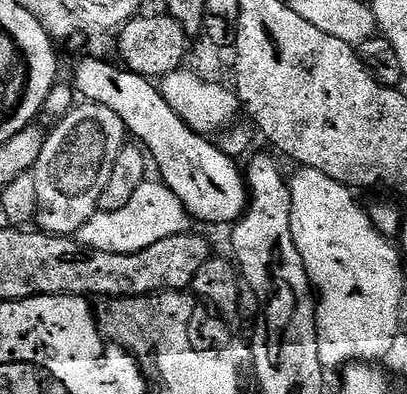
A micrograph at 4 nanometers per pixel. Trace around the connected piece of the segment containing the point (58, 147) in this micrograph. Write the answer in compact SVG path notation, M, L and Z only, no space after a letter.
M76 104L68 116L52 128L56 129L46 134L33 170L39 200L34 224L42 232L57 237L70 238L78 234L80 227L97 212L101 191L105 191L105 183L109 183L109 175L113 175L113 163L117 163L117 155L121 155L124 145L129 141L125 123L117 111L109 111L109 107L104 105L82 104Z

